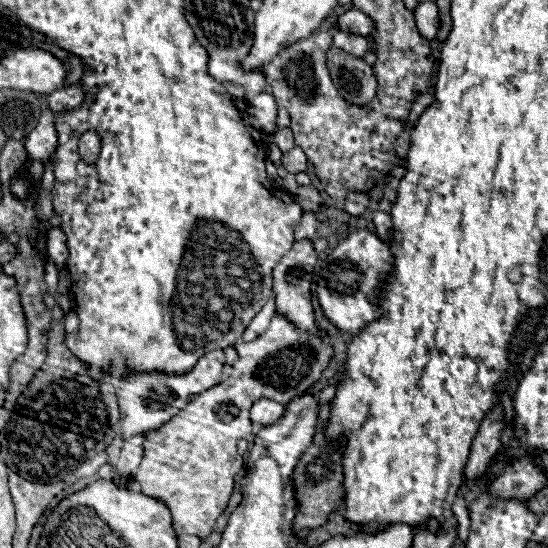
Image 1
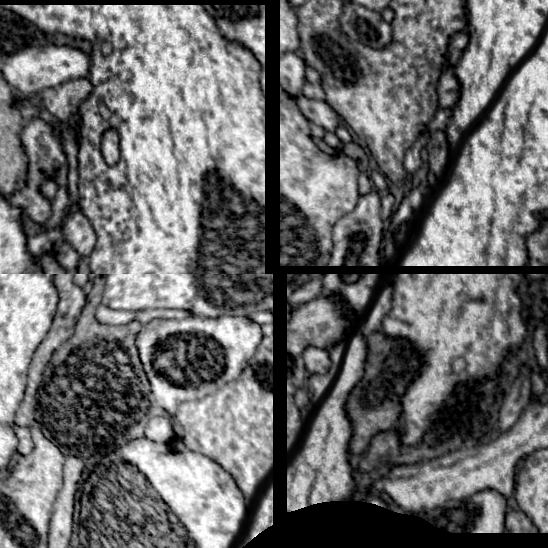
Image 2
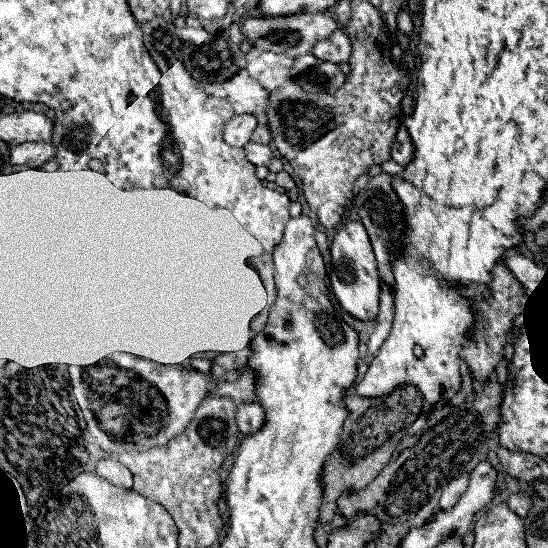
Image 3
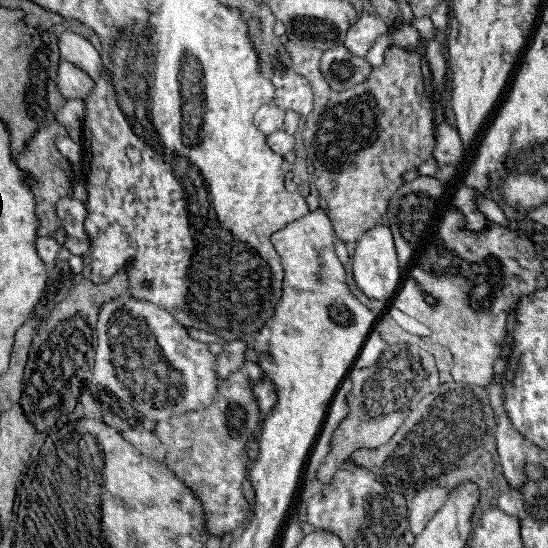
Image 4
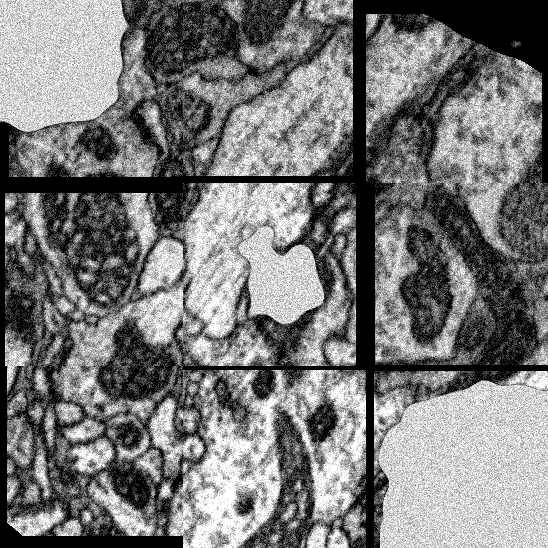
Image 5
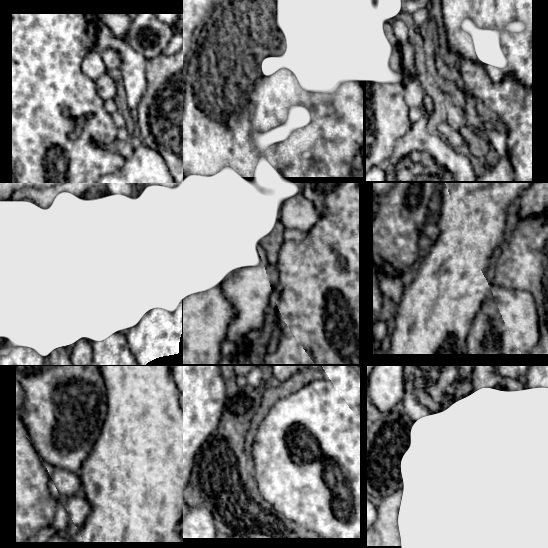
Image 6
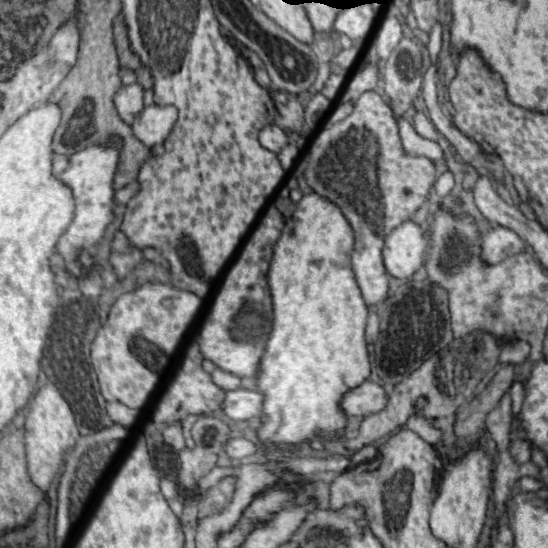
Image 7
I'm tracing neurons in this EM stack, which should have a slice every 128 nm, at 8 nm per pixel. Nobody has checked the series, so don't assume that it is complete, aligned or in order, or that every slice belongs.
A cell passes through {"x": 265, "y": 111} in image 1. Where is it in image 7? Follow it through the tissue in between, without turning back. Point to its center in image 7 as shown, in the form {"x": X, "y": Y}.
{"x": 273, "y": 138}

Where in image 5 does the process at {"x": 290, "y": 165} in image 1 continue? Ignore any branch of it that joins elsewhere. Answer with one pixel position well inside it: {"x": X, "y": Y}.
{"x": 189, "y": 418}

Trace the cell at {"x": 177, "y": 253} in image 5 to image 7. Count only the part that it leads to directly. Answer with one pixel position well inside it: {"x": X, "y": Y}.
{"x": 405, "y": 249}

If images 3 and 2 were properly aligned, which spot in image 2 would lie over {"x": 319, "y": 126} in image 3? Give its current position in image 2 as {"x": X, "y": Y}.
{"x": 368, "y": 79}

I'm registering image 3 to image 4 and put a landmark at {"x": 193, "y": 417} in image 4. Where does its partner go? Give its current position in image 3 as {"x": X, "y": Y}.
{"x": 172, "y": 437}

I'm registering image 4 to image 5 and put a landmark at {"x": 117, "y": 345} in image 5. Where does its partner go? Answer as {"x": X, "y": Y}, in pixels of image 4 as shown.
{"x": 385, "y": 161}

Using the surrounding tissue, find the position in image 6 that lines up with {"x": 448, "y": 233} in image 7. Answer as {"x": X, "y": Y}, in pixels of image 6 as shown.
{"x": 423, "y": 175}

